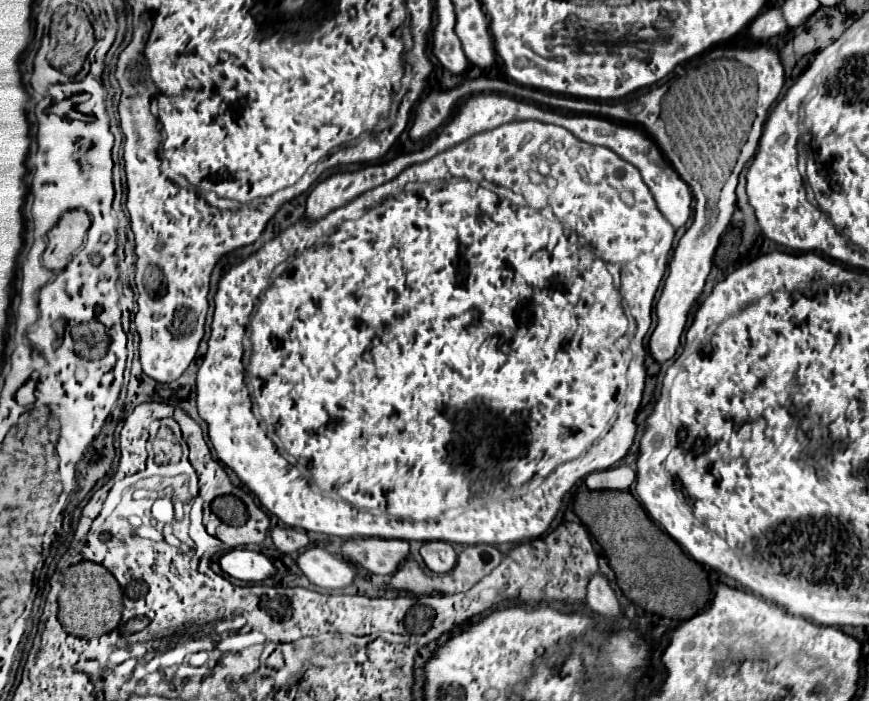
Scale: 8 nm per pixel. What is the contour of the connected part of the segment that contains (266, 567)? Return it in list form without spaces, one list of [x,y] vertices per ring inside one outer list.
[[[231,549],[223,553],[219,557],[219,567],[229,577],[249,581],[249,583],[267,581],[277,573],[273,563],[263,553],[249,551],[249,549]]]

